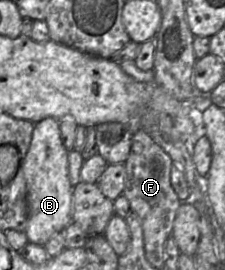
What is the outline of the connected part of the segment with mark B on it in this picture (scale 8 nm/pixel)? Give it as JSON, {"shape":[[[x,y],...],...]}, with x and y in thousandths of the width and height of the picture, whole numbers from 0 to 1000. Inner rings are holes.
{"shape":[[[209,433],[151,459],[138,530],[102,607],[124,763],[111,867],[133,900],[196,911],[244,863],[280,856],[320,822],[329,693],[307,667],[302,567],[276,526],[258,441]]]}

